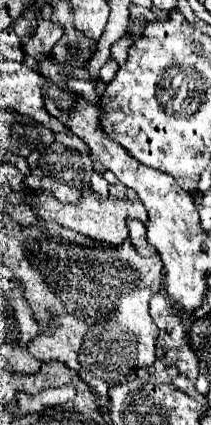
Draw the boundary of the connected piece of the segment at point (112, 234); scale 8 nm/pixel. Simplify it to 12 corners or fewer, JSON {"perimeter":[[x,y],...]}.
{"perimeter":[[38,192],[30,202],[48,224],[120,244],[128,218],[148,222],[142,202],[102,198],[60,204]]}

